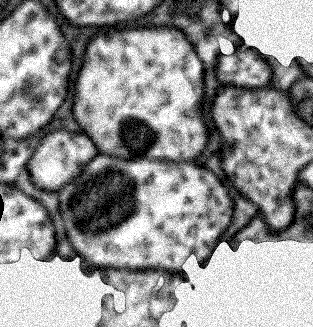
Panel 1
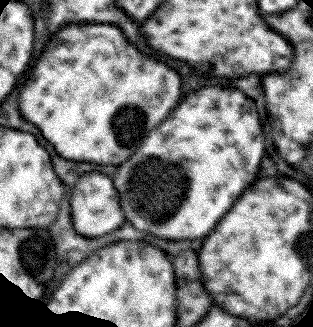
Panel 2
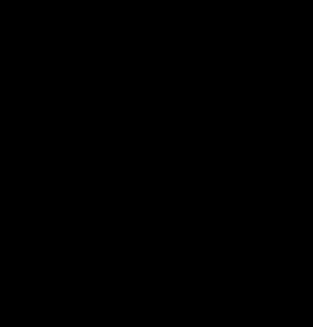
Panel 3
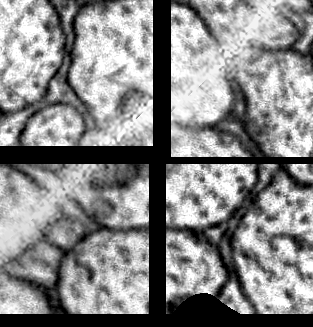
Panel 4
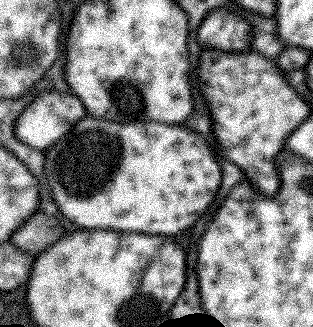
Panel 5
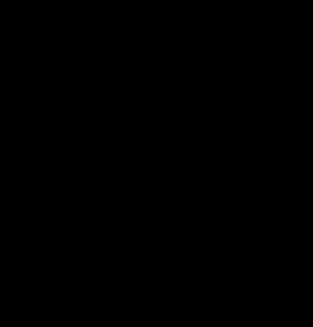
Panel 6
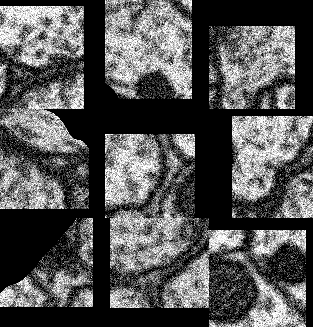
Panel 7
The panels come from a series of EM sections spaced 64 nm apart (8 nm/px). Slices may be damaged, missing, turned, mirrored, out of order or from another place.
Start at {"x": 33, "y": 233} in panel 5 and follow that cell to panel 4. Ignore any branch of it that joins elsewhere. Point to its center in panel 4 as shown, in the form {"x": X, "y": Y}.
{"x": 68, "y": 232}

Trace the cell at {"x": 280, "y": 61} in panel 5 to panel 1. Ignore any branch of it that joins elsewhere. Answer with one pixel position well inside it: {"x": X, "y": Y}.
{"x": 307, "y": 88}

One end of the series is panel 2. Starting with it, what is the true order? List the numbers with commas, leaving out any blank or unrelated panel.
2, 4, 7, 1, 5

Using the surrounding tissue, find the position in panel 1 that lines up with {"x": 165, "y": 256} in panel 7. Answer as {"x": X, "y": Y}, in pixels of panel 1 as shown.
{"x": 62, "y": 90}

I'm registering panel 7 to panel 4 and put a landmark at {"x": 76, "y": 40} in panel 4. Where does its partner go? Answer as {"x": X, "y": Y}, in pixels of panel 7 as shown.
{"x": 200, "y": 259}

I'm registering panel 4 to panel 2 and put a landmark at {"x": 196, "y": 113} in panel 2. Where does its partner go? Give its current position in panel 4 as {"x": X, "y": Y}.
{"x": 220, "y": 148}

